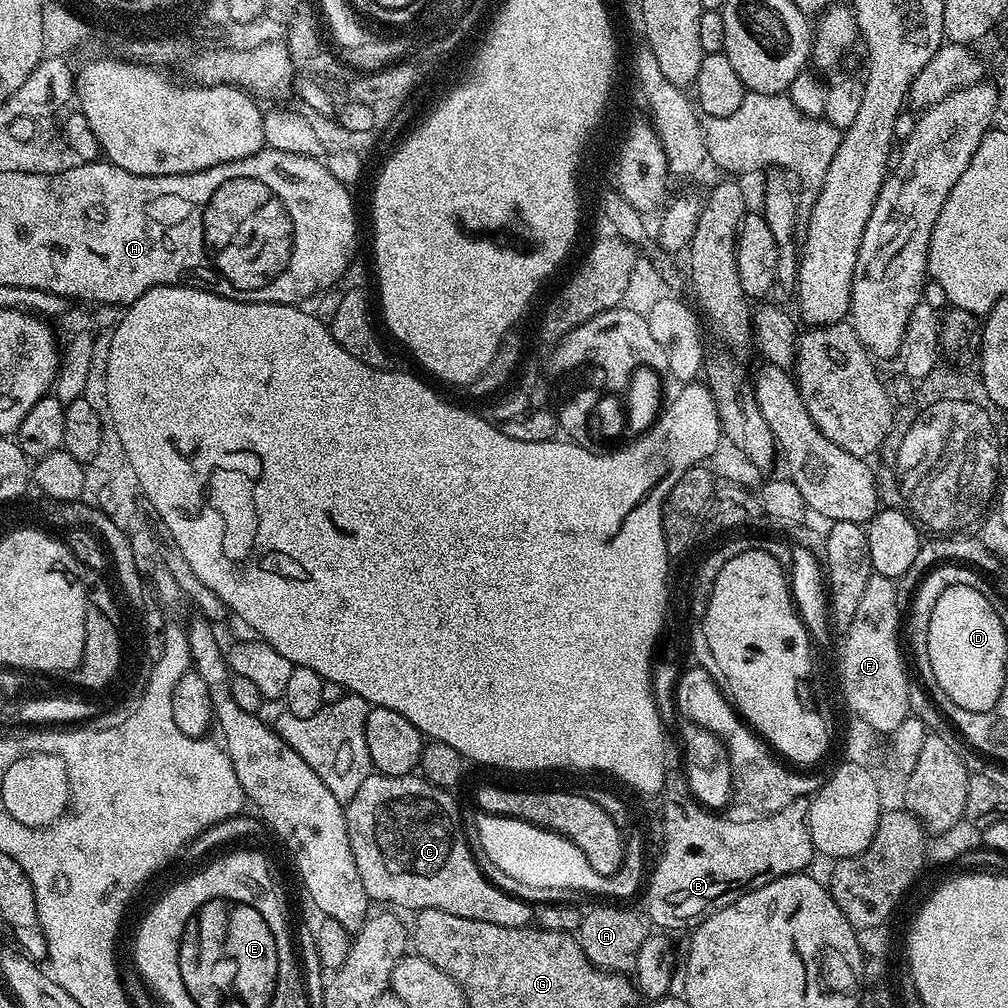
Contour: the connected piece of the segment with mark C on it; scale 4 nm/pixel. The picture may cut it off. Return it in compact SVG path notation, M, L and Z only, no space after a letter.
M369 774L366 782L358 786L354 798L347 801L346 811L348 813L348 833L350 834L350 846L354 854L354 862L358 866L358 874L362 874L362 886L366 886L366 894L369 901L380 903L380 906L397 904L400 908L433 908L442 910L446 914L458 914L458 918L474 918L474 922L490 922L494 926L510 926L511 928L527 928L533 923L534 908L529 901L520 900L517 896L511 896L508 892L503 892L498 886L494 886L482 874L478 862L472 857L472 846L468 843L466 828L460 825L460 808L452 801L451 791L435 788L434 785L425 780L419 774L411 776L381 776L379 774Z

